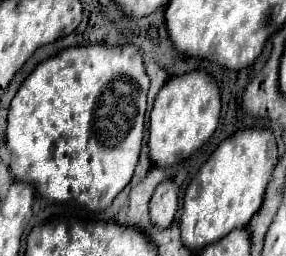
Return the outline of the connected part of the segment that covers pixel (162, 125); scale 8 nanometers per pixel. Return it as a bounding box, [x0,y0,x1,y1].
[148,71,220,167]

